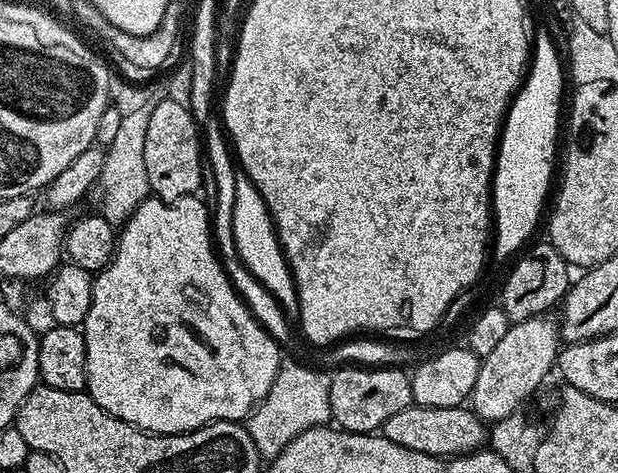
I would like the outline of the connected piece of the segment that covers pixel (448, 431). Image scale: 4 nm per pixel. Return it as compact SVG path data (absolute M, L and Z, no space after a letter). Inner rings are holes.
M414 405L401 409L401 413L393 413L389 421L381 428L381 433L393 445L405 445L405 449L413 449L417 453L429 453L450 457L452 455L470 455L480 450L487 439L488 424L480 419L470 406L450 407L449 409L429 409Z

